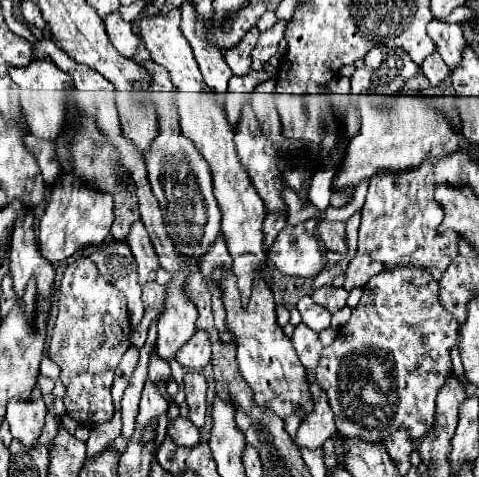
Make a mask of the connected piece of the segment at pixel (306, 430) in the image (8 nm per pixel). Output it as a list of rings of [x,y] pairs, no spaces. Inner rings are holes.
[[[312,384],[310,392],[312,392],[312,400],[314,400],[314,410],[300,424],[294,444],[298,448],[316,450],[330,436],[336,434],[336,426],[334,426],[334,414],[326,402],[326,394],[322,394],[322,388],[318,384]]]

